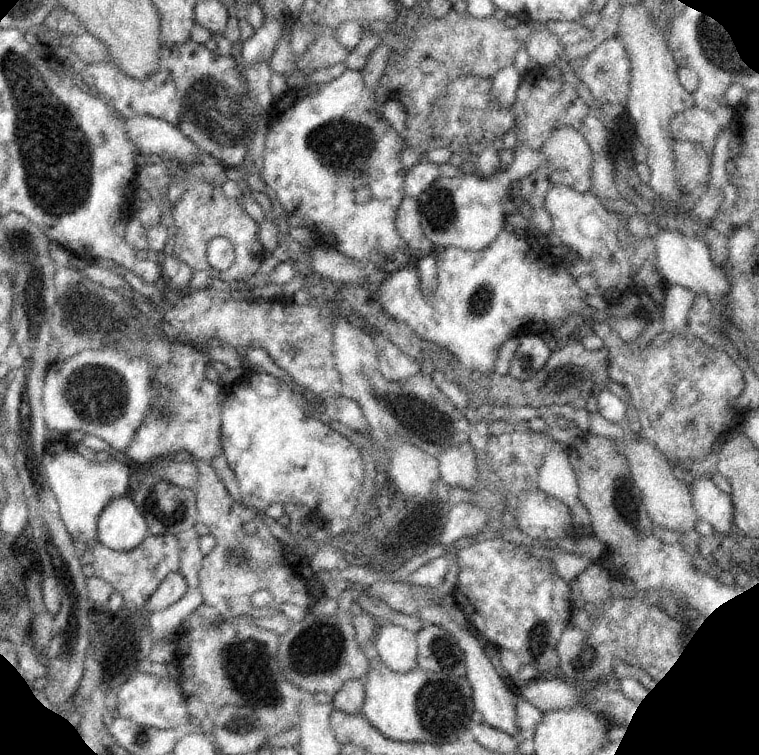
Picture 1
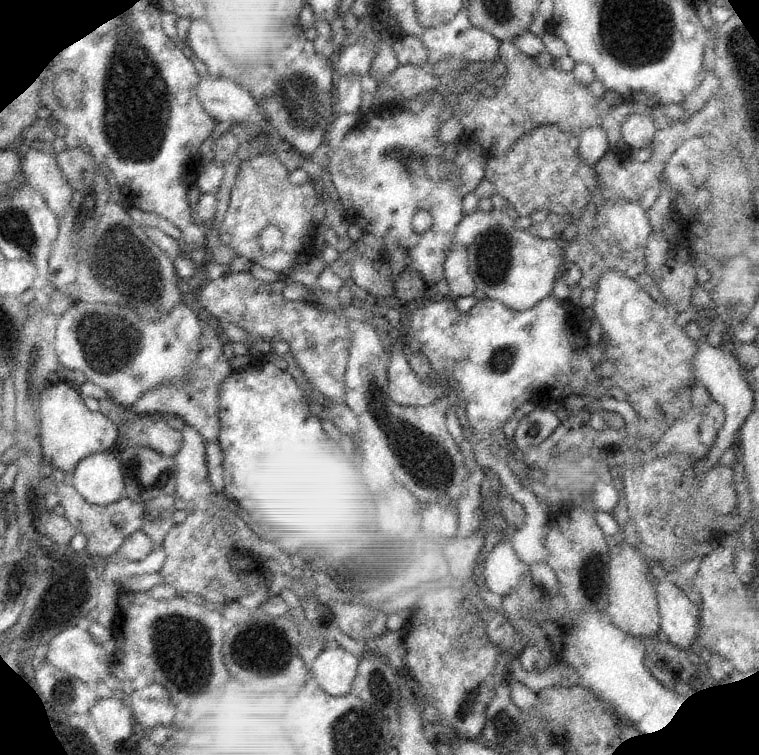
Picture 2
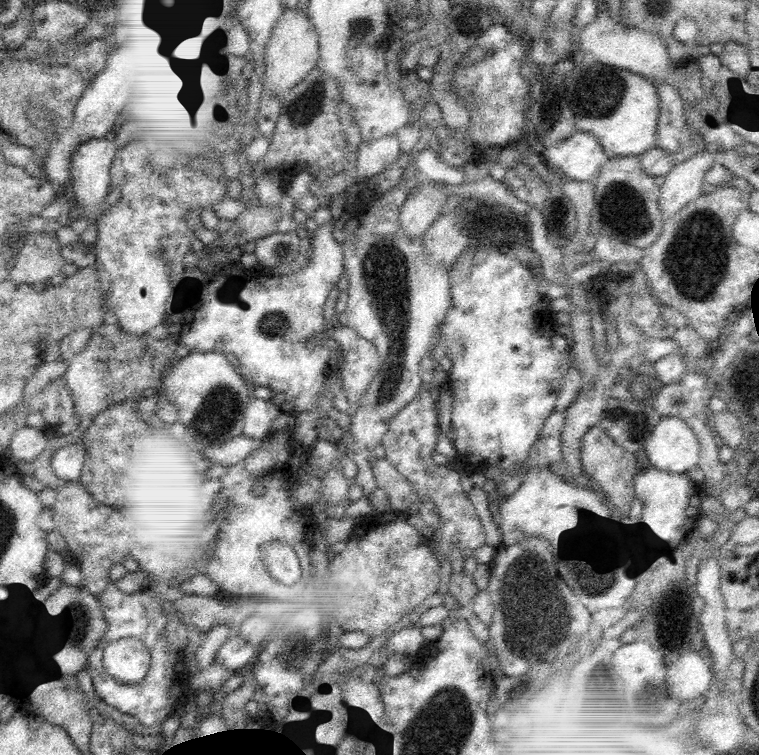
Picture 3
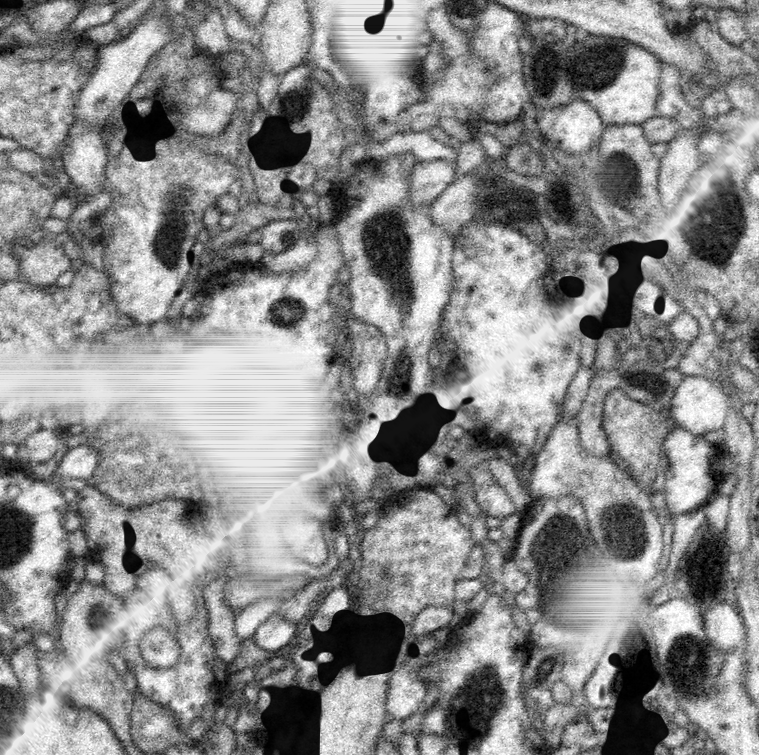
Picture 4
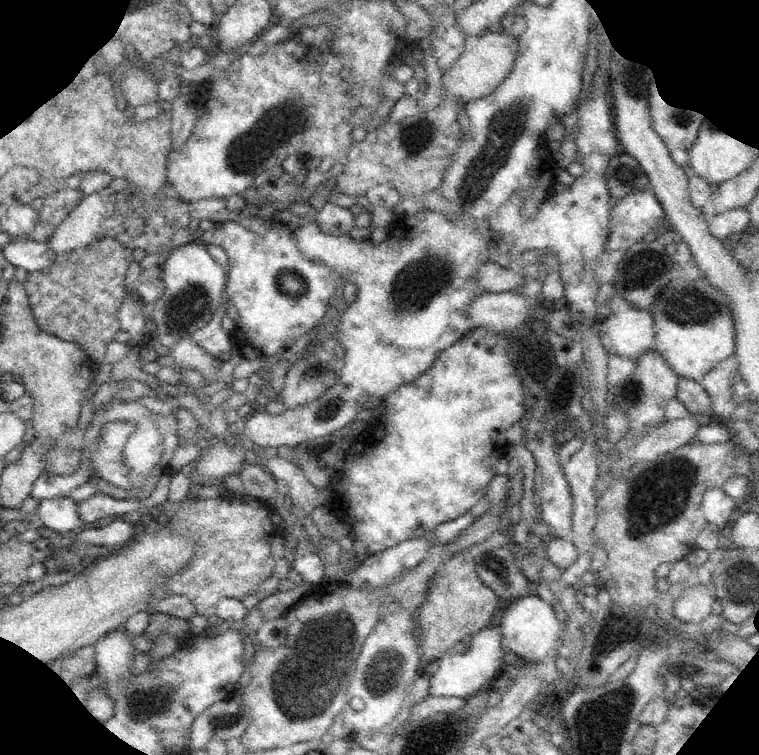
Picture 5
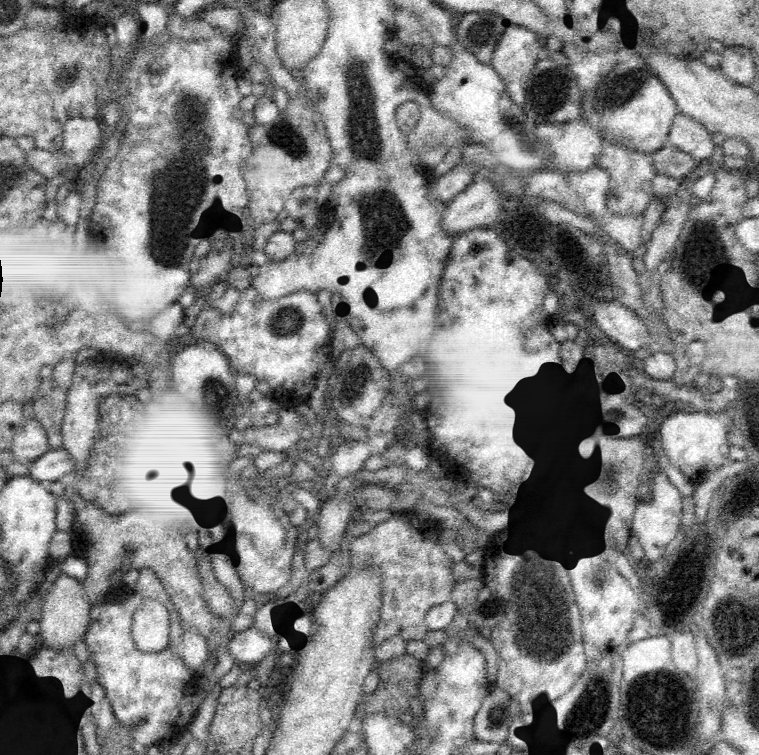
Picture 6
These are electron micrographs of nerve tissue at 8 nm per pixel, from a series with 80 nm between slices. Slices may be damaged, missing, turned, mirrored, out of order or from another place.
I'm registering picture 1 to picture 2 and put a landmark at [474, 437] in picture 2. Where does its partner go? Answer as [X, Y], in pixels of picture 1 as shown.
[471, 388]

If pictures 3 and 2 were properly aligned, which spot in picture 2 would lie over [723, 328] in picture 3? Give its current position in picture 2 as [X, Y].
[119, 607]

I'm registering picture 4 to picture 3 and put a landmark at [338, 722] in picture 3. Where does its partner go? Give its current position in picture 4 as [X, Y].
[376, 700]

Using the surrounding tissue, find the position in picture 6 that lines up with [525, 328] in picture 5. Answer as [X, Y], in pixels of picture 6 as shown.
[494, 213]

